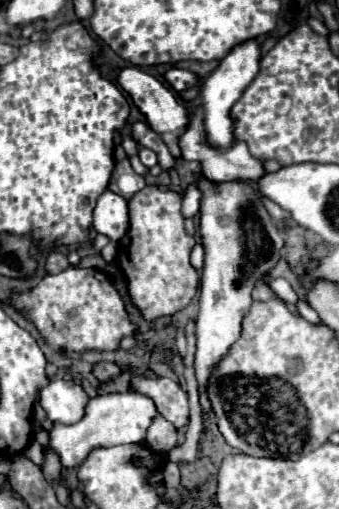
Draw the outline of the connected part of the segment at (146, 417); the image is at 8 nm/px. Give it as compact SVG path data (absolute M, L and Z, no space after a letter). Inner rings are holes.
M137 392L101 394L101 396L87 400L87 414L79 422L71 426L53 424L53 428L49 430L49 442L45 450L53 452L59 458L63 468L73 468L73 466L79 466L93 448L99 448L99 446L109 448L117 444L129 444L129 442L143 440L155 414L157 414L157 408L153 400Z

